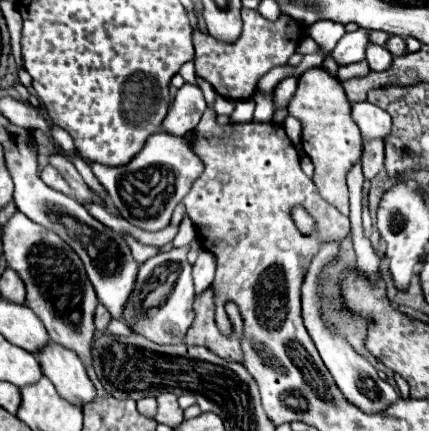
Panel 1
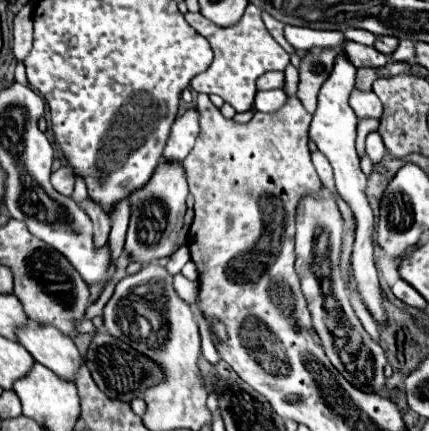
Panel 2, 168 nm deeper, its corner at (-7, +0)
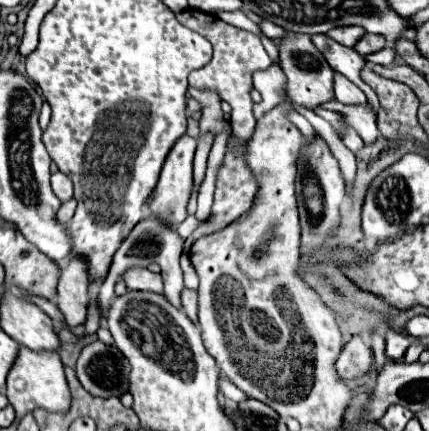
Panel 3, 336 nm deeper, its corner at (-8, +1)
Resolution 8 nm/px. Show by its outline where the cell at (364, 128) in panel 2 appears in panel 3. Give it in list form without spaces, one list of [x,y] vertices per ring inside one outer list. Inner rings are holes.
[[[312,35],[312,43],[316,45],[316,49],[320,49],[320,53],[326,57],[328,65],[342,73],[344,77],[348,77],[352,83],[356,83],[368,97],[370,103],[374,103],[374,109],[378,109],[378,99],[376,99],[376,93],[366,87],[366,83],[360,79],[360,69],[366,65],[364,57],[360,53],[356,53],[352,47],[344,47],[336,41],[332,41],[330,37],[326,35]]]

